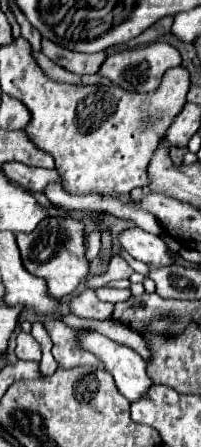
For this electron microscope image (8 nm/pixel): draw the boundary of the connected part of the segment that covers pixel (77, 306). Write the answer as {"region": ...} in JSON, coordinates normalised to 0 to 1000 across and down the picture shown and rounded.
{"region":[[[423,649],[413,658],[373,662],[353,676],[353,698],[413,711],[483,711],[483,716],[562,716],[562,680],[552,676],[502,676],[473,667],[463,649]]]}

